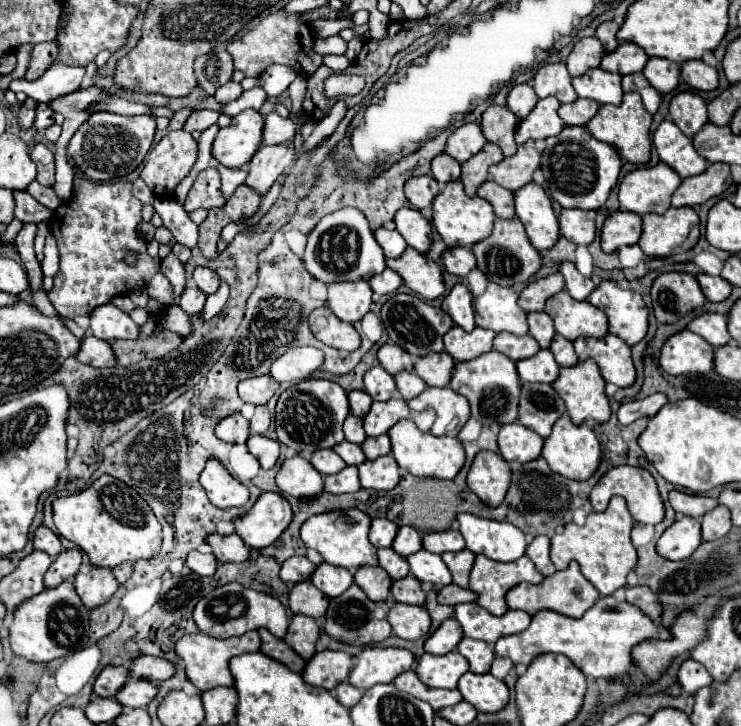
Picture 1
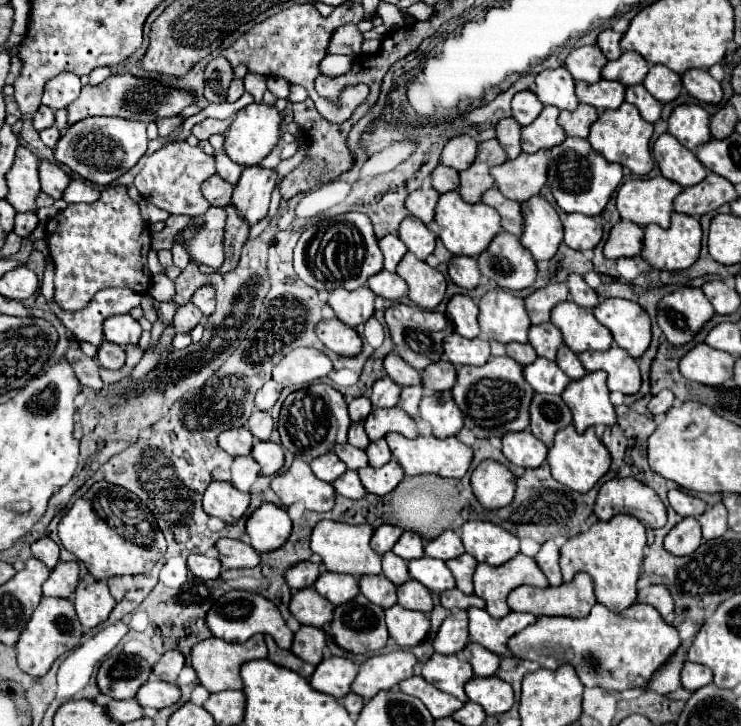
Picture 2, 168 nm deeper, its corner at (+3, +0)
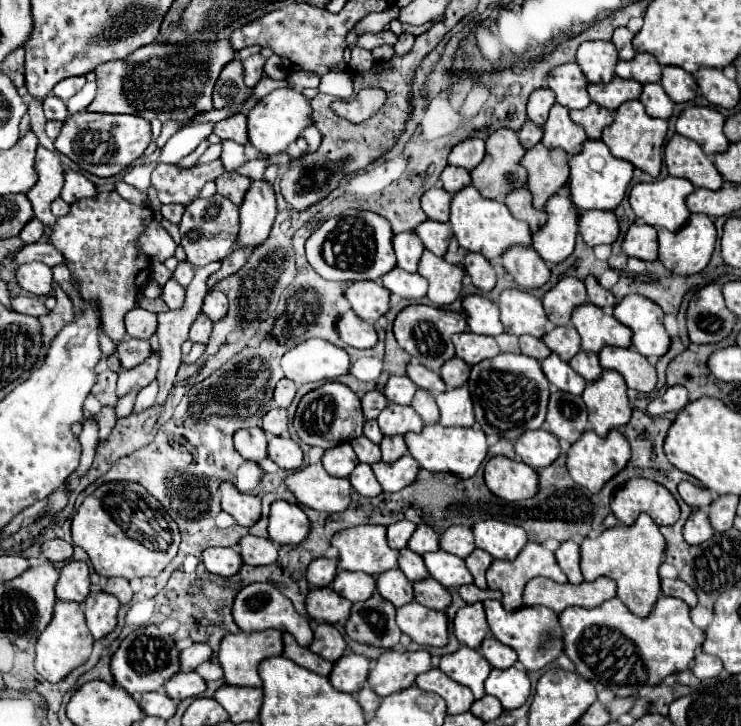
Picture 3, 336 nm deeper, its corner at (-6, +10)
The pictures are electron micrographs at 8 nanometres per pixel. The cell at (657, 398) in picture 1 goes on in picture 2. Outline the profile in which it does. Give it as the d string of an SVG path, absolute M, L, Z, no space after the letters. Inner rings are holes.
M661 391L657 395L651 397L647 409L653 413L653 415L663 415L667 413L671 407L675 405L675 395L671 391Z

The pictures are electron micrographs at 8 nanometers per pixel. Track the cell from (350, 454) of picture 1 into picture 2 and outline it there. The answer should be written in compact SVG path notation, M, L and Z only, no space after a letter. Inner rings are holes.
M345 443L345 445L335 445L333 451L335 451L335 453L339 455L339 459L347 465L347 469L357 471L357 469L369 465L369 461L367 461L367 453L365 453L363 449L357 449L357 447L349 445L349 443Z

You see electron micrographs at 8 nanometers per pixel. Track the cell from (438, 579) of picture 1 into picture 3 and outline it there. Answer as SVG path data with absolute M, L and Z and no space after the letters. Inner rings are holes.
M442 549L422 555L430 577L434 577L444 587L460 587L472 583L472 575L464 565L464 559L444 553Z

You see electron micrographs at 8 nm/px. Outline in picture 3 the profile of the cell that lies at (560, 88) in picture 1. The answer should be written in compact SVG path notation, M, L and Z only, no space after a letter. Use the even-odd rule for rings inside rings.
M564 63L550 71L550 89L556 93L556 101L568 109L584 109L590 103L586 91L586 77L578 63Z

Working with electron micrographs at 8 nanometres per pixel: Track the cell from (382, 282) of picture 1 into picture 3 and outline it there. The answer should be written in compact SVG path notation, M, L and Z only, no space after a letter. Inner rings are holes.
M394 267L382 277L382 285L398 297L422 299L426 295L428 283L418 273L404 273L404 269Z

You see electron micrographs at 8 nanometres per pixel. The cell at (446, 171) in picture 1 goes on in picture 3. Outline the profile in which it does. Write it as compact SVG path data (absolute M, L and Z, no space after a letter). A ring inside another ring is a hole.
M446 165L446 169L442 171L442 187L448 191L448 193L456 193L460 191L462 187L470 185L470 173L466 169L460 169L456 165Z

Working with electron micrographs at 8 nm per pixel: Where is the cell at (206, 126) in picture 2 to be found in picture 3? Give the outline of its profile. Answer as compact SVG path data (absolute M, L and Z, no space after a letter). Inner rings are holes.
M236 113L232 117L226 117L218 123L214 123L214 133L224 141L224 139L232 139L236 143L246 145L248 143L248 133L246 133L246 115L244 113Z

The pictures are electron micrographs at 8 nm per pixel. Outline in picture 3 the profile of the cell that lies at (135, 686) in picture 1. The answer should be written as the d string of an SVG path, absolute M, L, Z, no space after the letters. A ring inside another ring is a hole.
M180 671L180 673L176 673L176 677L172 677L164 683L166 695L172 697L174 701L182 701L186 697L198 697L204 693L204 689L206 689L204 679L194 671L190 671L190 673Z

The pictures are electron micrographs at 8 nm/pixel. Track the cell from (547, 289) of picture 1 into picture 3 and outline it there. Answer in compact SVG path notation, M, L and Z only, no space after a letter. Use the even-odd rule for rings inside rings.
M576 277L560 279L546 295L542 297L548 319L554 325L566 325L570 321L572 309L586 301L586 287Z

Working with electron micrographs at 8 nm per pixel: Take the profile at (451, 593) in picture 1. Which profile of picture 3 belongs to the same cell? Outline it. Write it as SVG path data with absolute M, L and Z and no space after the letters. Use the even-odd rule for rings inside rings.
M474 583L470 585L462 585L458 587L458 593L460 597L466 601L466 603L476 603L476 601L486 601L486 599L500 599L502 593L500 591L492 591L492 589L478 589Z

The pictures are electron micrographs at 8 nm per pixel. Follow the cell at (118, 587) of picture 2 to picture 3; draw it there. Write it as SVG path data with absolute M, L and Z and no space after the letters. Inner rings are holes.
M112 577L112 579L108 579L108 583L106 583L104 591L108 591L108 593L116 595L116 597L120 599L120 603L122 603L122 605L130 603L130 599L132 599L132 595L134 595L134 593L132 593L132 589L130 589L128 579L124 579L124 577Z

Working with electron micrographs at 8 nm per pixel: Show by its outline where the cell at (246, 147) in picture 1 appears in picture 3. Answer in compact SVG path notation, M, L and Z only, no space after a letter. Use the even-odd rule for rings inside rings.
M274 89L272 93L268 93L266 97L262 97L248 113L248 141L252 147L256 147L260 153L272 157L280 151L284 151L288 147L288 143L296 141L302 133L304 127L308 127L310 121L310 105L308 99L294 89Z

